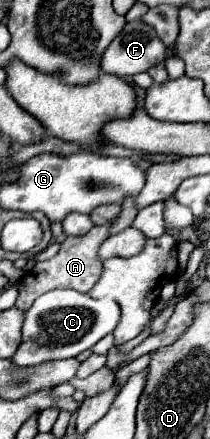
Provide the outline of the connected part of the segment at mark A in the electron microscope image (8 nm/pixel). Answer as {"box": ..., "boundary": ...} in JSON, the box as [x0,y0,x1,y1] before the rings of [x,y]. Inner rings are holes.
{"box":[16,198,138,310],"boundary":[[[136,198],[124,200],[124,204],[120,204],[120,206],[122,206],[122,212],[120,212],[120,216],[118,216],[116,220],[112,220],[110,224],[94,226],[94,228],[92,228],[88,234],[84,234],[84,236],[66,236],[66,240],[64,240],[62,246],[60,246],[60,252],[58,252],[54,258],[50,258],[50,260],[46,260],[46,262],[36,262],[36,266],[32,268],[32,272],[24,274],[24,276],[20,278],[20,282],[18,282],[20,294],[18,294],[18,300],[16,300],[16,308],[28,310],[38,296],[42,296],[44,292],[54,290],[54,288],[72,288],[72,290],[78,290],[78,292],[88,292],[88,290],[96,284],[96,280],[98,280],[98,276],[100,276],[100,270],[102,270],[102,264],[100,264],[100,260],[98,260],[98,254],[96,254],[96,252],[98,252],[98,246],[100,246],[110,234],[120,232],[120,230],[132,226],[134,216],[138,214]]]}

